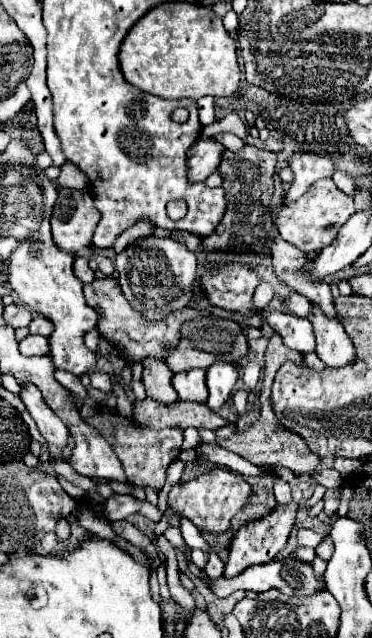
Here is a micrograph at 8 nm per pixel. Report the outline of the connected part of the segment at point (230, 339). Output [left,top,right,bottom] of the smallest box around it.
[166,320,248,372]

